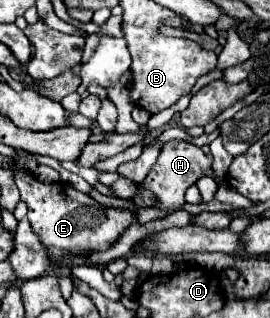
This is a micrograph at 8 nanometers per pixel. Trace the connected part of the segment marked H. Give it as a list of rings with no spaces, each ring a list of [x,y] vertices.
[[[171,140],[163,146],[157,162],[153,164],[153,168],[149,170],[147,178],[141,182],[143,188],[151,190],[157,198],[159,198],[159,204],[161,208],[179,208],[185,204],[183,196],[185,196],[185,190],[193,184],[197,184],[197,180],[201,176],[213,176],[215,178],[215,172],[211,168],[213,164],[213,156],[211,154],[205,154],[201,148],[189,144],[189,142],[181,142],[181,140]]]

